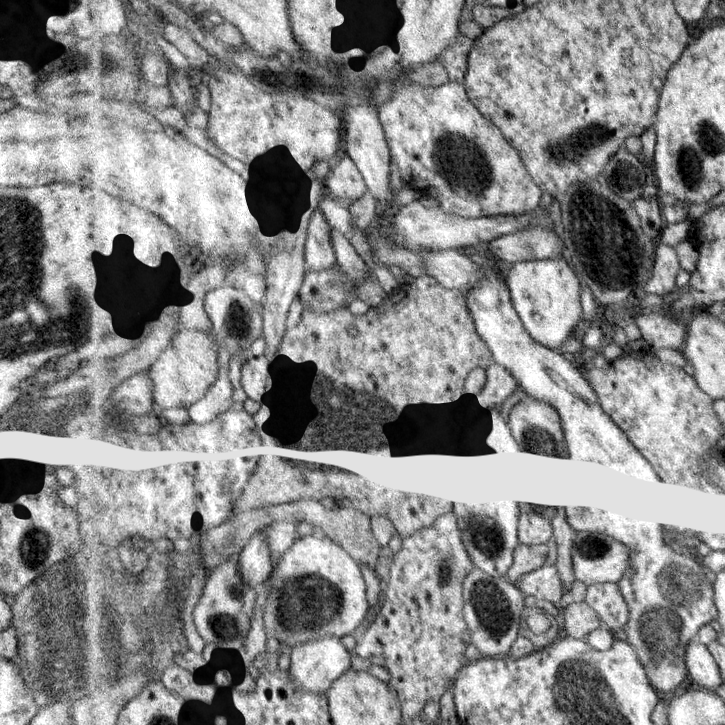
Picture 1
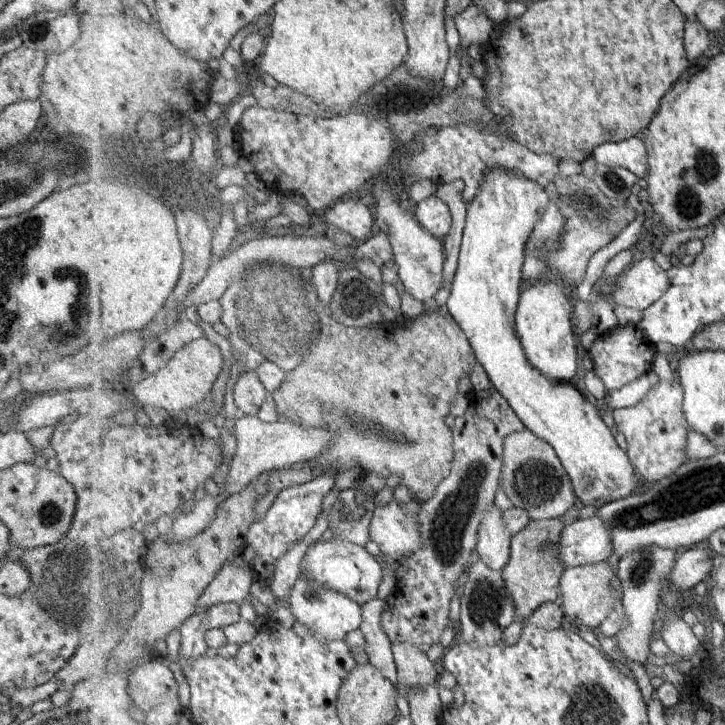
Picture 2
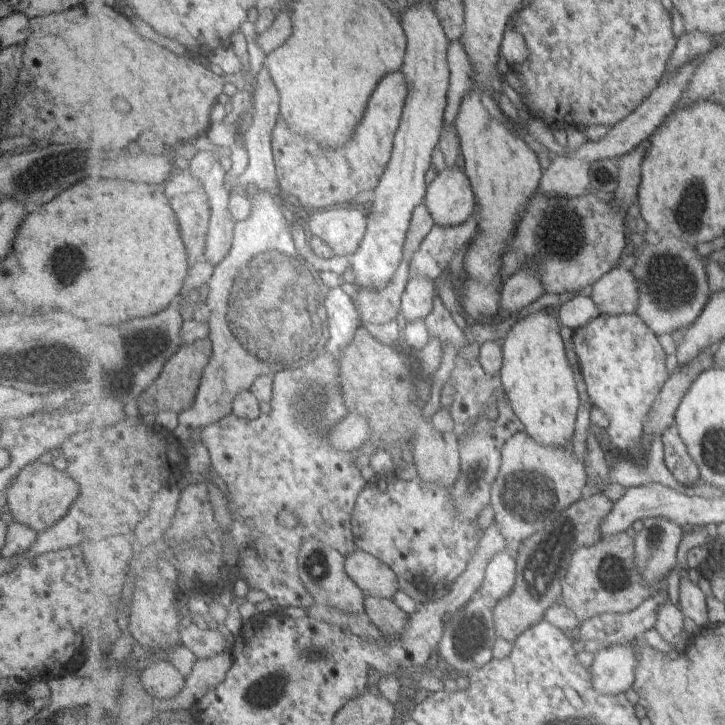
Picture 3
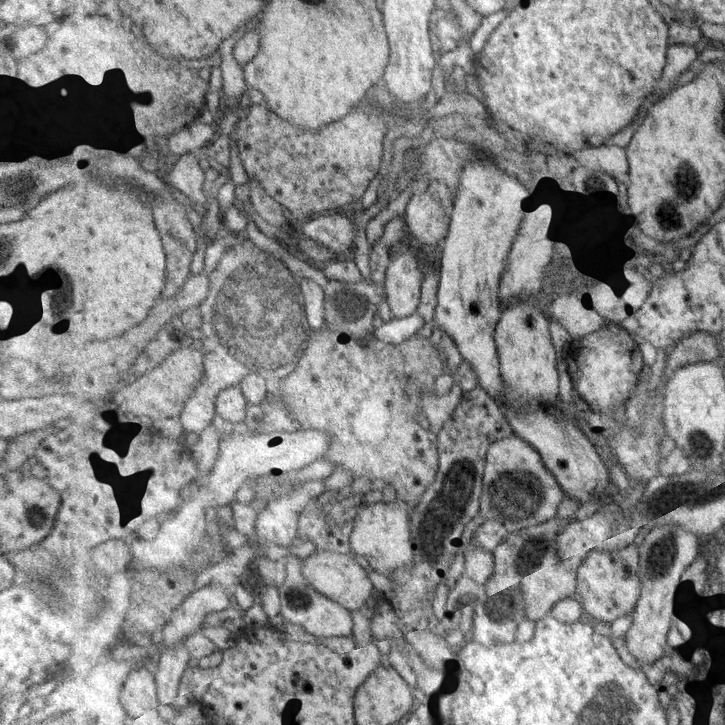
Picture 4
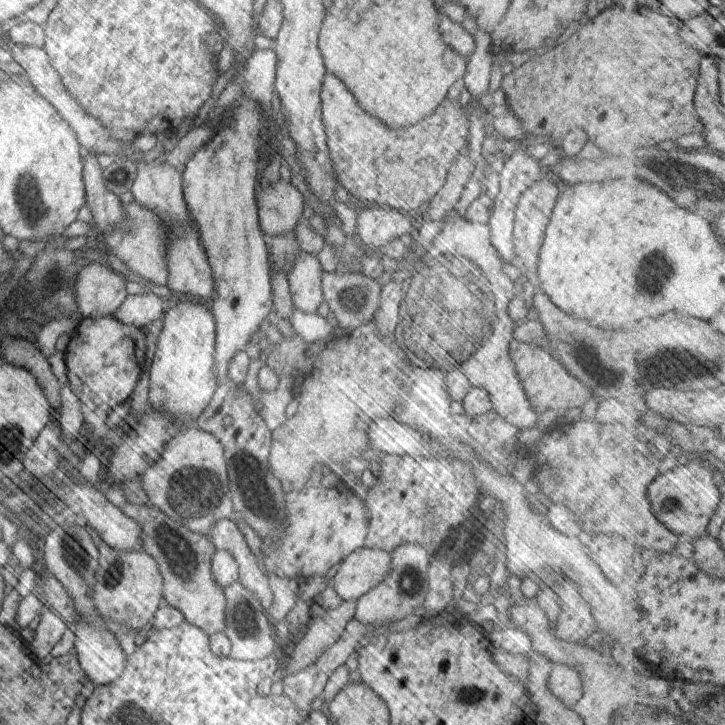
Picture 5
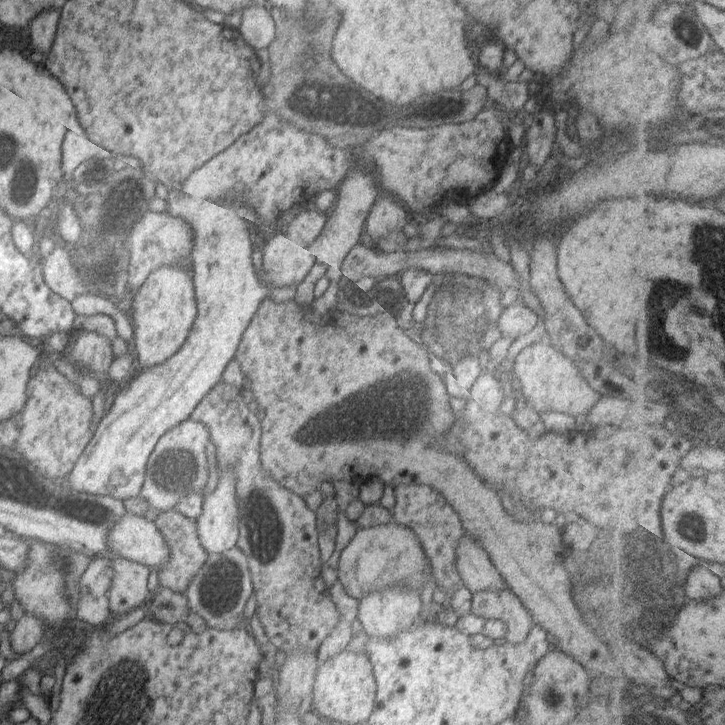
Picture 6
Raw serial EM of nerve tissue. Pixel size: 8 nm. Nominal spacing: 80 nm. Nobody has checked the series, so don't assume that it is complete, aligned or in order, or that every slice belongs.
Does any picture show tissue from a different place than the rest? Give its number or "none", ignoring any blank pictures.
none

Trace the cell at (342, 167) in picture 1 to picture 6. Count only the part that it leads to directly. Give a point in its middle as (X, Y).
(386, 214)

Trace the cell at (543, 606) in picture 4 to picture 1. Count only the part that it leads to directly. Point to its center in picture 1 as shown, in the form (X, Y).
(529, 558)

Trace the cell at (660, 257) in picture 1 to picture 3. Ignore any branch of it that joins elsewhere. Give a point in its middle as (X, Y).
(617, 294)

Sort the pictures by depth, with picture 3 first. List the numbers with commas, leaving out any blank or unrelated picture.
3, 5, 4, 2, 6, 1

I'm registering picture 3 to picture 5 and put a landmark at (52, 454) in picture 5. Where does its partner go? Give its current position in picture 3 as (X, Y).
(672, 454)

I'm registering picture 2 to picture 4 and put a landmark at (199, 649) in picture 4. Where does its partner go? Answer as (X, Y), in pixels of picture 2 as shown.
(215, 642)

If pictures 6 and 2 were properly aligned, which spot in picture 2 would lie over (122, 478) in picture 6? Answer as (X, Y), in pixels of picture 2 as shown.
(590, 486)

